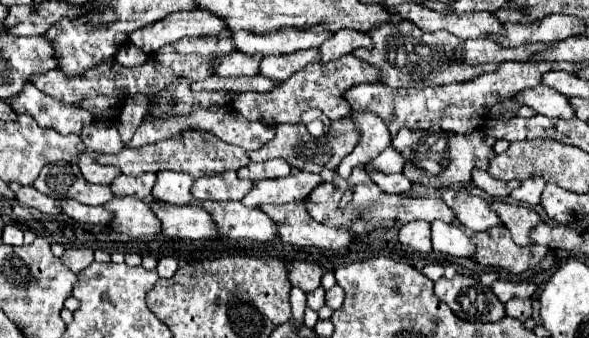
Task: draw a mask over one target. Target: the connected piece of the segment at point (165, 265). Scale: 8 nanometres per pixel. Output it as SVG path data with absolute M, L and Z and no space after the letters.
M162 257L159 259L156 269L160 277L169 279L169 277L172 277L176 273L178 268L177 258Z

